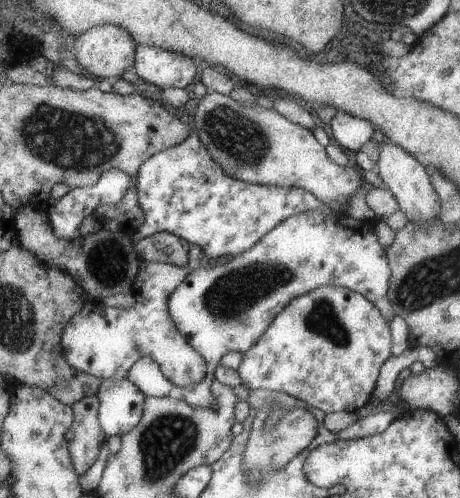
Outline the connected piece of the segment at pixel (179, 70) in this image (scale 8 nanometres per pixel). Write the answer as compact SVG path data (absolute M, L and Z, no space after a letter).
M141 43L135 47L132 65L139 78L162 91L171 87L189 89L197 61L184 54Z

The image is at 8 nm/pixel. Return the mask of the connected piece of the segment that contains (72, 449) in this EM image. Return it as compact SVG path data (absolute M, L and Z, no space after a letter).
M95 395L85 396L70 407L72 421L68 429L73 432L73 438L67 442L67 450L75 474L81 476L95 462L99 448L107 438L98 421L98 400Z

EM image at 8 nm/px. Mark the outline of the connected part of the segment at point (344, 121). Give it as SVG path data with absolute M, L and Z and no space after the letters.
M339 110L329 120L327 127L330 127L331 136L342 146L342 149L346 148L355 153L372 140L374 130L370 122Z

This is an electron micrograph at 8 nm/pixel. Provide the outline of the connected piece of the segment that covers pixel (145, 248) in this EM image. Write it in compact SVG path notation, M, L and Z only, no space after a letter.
M156 232L133 244L141 261L173 264L173 266L183 266L186 263L189 247L190 244L185 240L168 232Z

